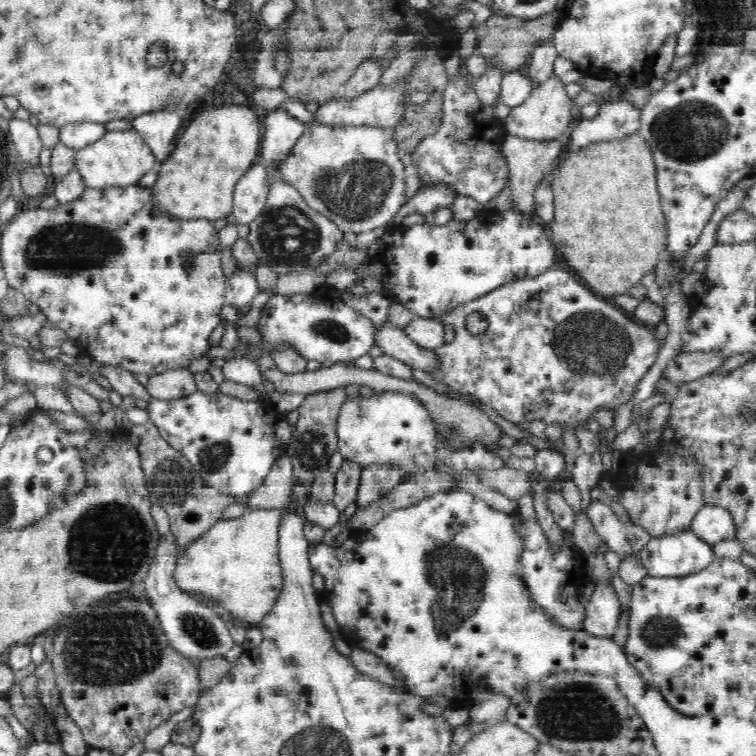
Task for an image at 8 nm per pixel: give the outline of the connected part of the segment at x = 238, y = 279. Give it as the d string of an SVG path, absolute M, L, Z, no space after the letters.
M238 270L227 278L225 301L228 305L240 309L250 305L258 292L260 287L255 273Z

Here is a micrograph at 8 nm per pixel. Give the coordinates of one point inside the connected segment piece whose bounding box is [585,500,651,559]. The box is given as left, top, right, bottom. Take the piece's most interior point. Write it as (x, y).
(626, 539)

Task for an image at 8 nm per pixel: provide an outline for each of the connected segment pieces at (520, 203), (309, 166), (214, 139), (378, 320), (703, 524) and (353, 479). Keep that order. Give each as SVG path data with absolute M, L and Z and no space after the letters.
M506 135L501 142L501 150L506 156L509 167L509 183L512 190L513 205L512 211L518 211L522 215L528 215L537 219L535 212L534 192L540 179L549 179L556 167L556 160L560 158L563 148L566 146L566 138L556 137L549 141L534 141L522 137L511 137Z
M314 120L305 135L271 169L272 179L290 185L315 214L324 215L347 234L390 224L406 200L406 171L398 159L398 143L382 129L322 127Z
M222 105L199 112L197 116L188 124L188 128L173 147L174 152L157 166L158 180L153 187L154 211L182 221L193 221L197 218L218 220L232 212L238 179L254 164L254 158L258 156L262 126L258 120L259 114L252 105Z
M345 289L339 292L344 303L370 319L376 330L387 321L388 308L396 302L396 300L386 297L382 292L372 292L359 297L349 294Z
M706 505L695 514L690 529L692 534L712 546L734 539L735 533L734 519L726 509Z
M344 461L335 472L335 493L332 503L338 510L344 511L348 504L357 499L362 468L355 462Z

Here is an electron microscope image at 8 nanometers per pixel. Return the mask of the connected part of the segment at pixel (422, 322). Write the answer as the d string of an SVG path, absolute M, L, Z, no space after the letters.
M416 317L408 326L403 328L404 335L415 346L423 350L434 351L441 347L444 342L444 324L441 318Z

